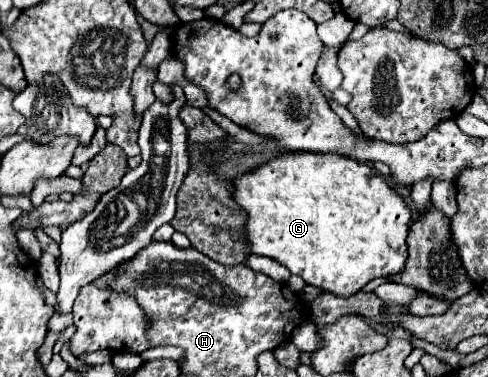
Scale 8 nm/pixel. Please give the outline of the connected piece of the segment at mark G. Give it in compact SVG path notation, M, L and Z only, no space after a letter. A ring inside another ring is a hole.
M280 154L252 172L232 180L232 200L248 216L244 232L250 252L274 258L292 274L304 278L306 284L338 296L350 296L372 278L382 278L404 270L408 258L406 236L410 228L410 210L386 184L386 180L366 162L340 154Z

